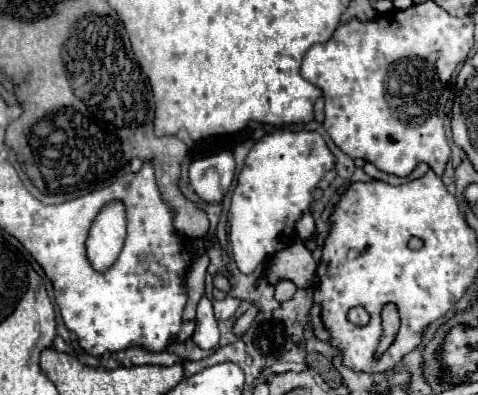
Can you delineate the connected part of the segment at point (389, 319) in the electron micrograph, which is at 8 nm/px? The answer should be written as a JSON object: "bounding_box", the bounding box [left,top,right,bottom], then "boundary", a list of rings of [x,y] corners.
{"bounding_box":[379,304,399,354],"boundary":[[[387,304],[385,308],[383,308],[383,340],[381,340],[381,346],[379,346],[379,354],[383,354],[387,348],[389,348],[389,344],[393,342],[393,338],[395,338],[395,332],[399,330],[399,312],[397,312],[397,306],[395,304]]]}

